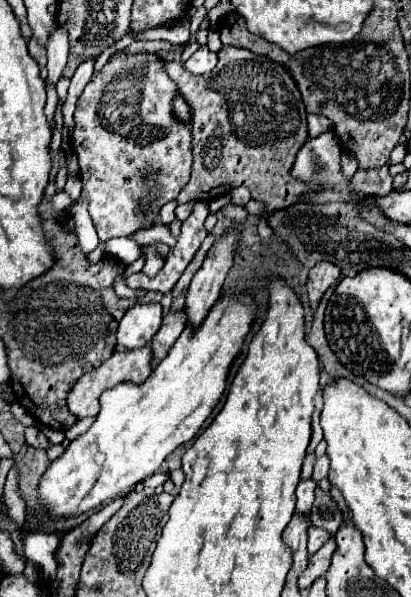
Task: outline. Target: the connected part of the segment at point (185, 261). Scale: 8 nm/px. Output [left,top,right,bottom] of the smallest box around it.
[127,202,209,294]

